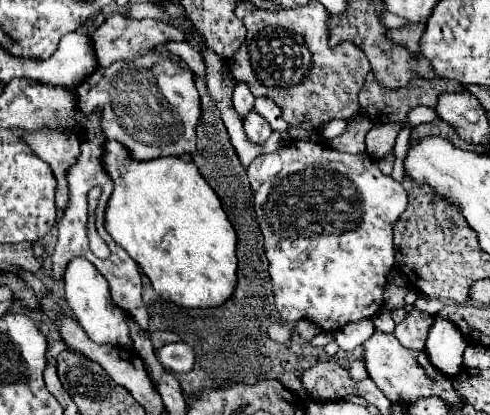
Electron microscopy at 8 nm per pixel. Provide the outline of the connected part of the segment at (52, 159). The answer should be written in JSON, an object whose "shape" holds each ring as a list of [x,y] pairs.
{"shape":[[[40,131],[40,133],[26,133],[22,139],[32,147],[32,151],[44,159],[58,179],[58,191],[56,191],[56,205],[58,209],[66,209],[68,205],[68,181],[66,173],[74,161],[78,161],[80,153],[80,141],[78,137],[70,137],[64,133],[54,131]]]}

